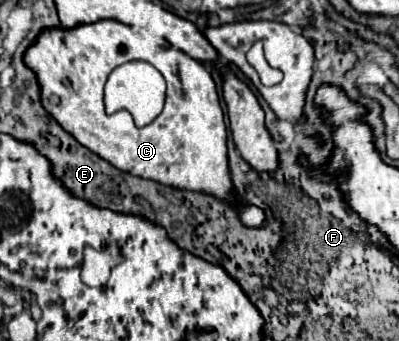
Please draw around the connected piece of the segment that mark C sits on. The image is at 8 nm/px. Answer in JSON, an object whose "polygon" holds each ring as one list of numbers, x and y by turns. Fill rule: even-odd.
{"polygon":[[96,21,70,31,48,29,38,37,38,43,26,51,24,61,38,77,44,109,74,135,80,145,110,165,176,189,202,191,226,201,234,199,228,175,224,111,218,87,204,63,174,49,146,29,134,29,118,21],[134,59,152,63,168,83,164,111,154,123,142,129,134,125,132,115,126,111,106,115,102,101,102,87,108,75,118,65]]}

